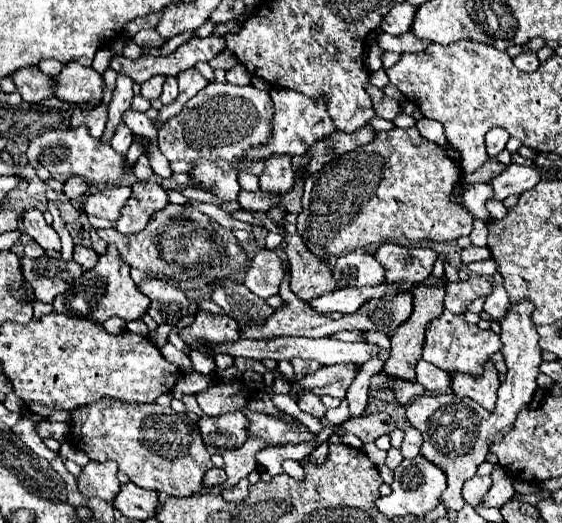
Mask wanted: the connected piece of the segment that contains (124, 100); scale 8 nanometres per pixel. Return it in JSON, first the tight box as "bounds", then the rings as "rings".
{"bounds":[103,73,133,143],"rings":[[[119,73],[117,77],[117,83],[115,83],[115,91],[113,91],[113,97],[111,97],[111,103],[109,103],[109,119],[107,119],[107,127],[105,127],[105,133],[103,133],[103,143],[109,143],[111,139],[111,131],[115,131],[115,127],[121,123],[121,113],[125,109],[129,109],[131,105],[131,99],[133,99],[133,81],[129,75],[123,75]]]}

